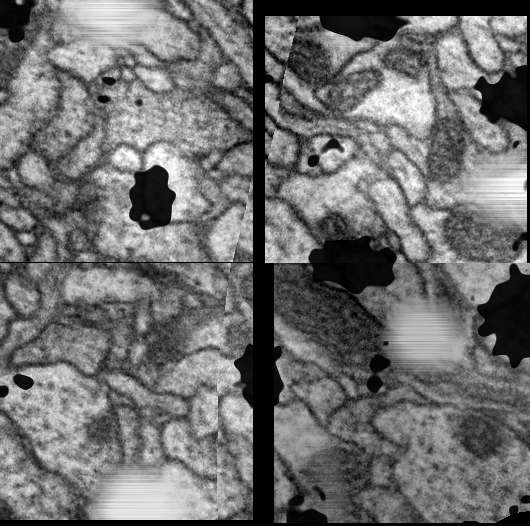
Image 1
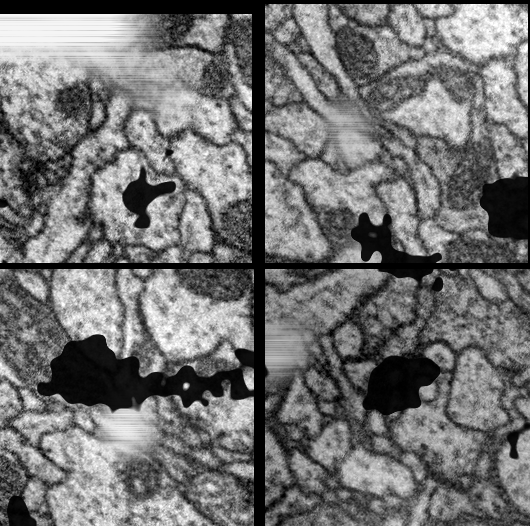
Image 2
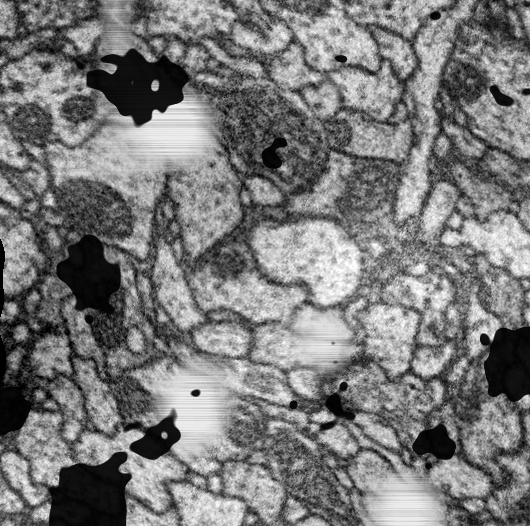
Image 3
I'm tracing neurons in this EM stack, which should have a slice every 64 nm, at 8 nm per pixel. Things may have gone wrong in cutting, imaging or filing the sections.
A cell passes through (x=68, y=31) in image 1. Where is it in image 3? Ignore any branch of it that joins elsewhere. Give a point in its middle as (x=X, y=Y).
(x=472, y=507)

